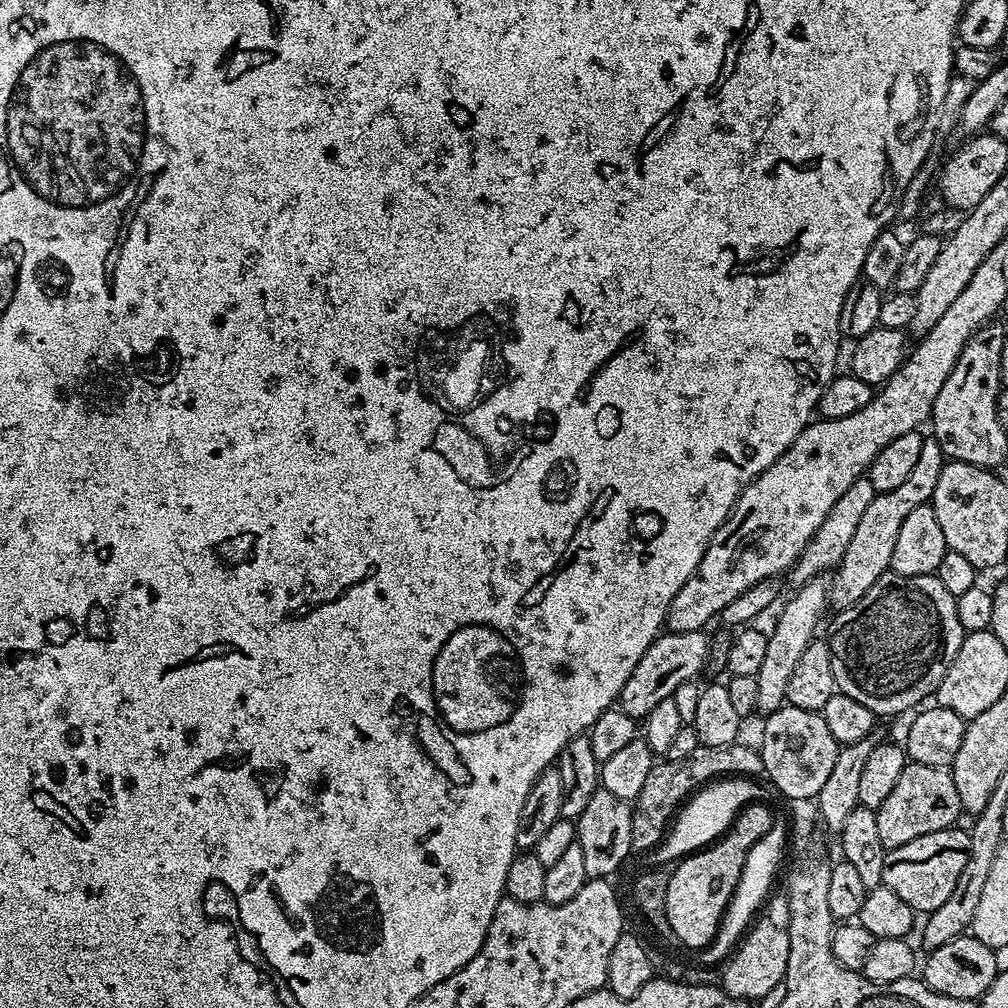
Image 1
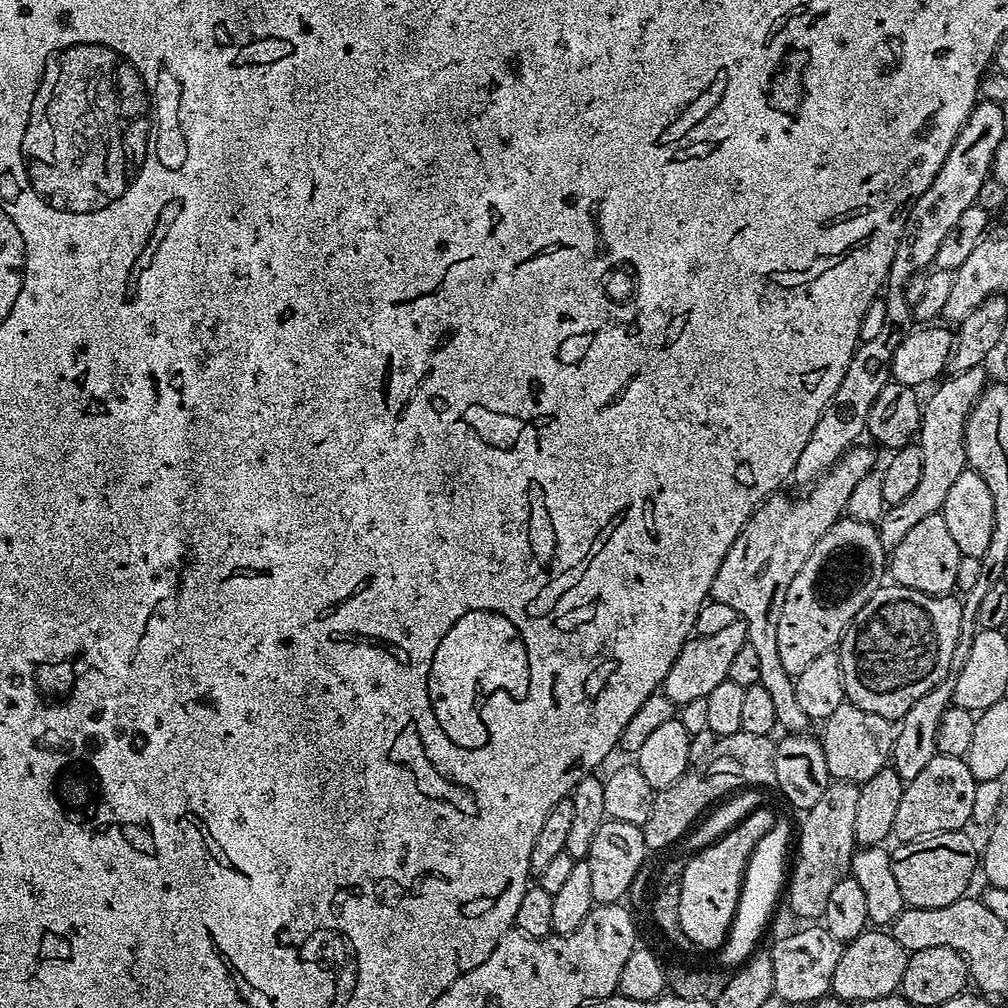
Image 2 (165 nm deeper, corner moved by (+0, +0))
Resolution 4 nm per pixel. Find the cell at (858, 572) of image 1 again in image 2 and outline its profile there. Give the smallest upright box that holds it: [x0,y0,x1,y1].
[878,367,986,550]

